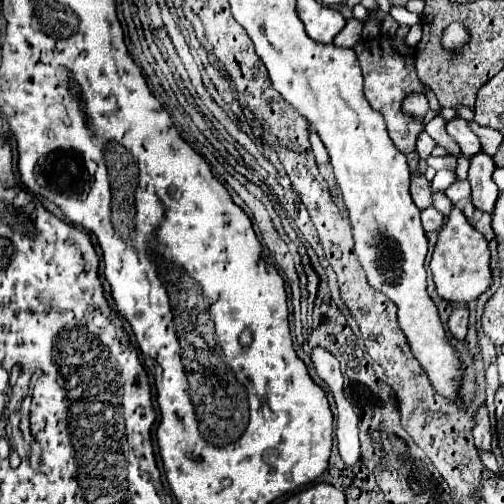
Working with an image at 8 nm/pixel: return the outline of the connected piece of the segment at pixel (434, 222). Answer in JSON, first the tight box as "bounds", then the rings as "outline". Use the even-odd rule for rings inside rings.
{"bounds":[421,207,443,233],"outline":[[[429,207],[429,209],[421,211],[421,223],[423,223],[425,233],[437,231],[437,229],[441,229],[441,225],[443,225],[443,215],[441,215],[435,207]]]}

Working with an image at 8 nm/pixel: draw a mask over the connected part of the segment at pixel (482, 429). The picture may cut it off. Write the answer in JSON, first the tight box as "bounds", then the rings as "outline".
{"bounds":[473,407,491,451],"outline":[[[479,407],[475,415],[475,427],[473,427],[473,437],[475,437],[475,447],[479,451],[491,451],[491,433],[489,433],[489,417],[487,417],[487,407]]]}

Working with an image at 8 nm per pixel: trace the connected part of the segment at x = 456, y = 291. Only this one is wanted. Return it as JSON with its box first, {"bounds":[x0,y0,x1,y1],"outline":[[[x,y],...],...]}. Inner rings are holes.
{"bounds":[429,207,493,303],"outline":[[[453,207],[443,229],[439,231],[439,239],[437,239],[437,245],[429,263],[437,293],[449,303],[475,301],[493,283],[489,259],[491,257],[489,257],[487,239],[479,231],[475,231],[475,227],[467,221],[467,217],[461,213],[459,207]]]}

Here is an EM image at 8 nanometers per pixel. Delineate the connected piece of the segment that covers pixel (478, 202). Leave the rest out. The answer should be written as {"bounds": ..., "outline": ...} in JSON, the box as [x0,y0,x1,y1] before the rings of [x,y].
{"bounds":[469,153,499,213],"outline":[[[477,153],[477,157],[471,157],[471,167],[469,167],[471,197],[475,209],[483,213],[493,213],[495,201],[499,197],[499,189],[491,179],[493,171],[495,171],[495,163],[493,159],[489,159],[489,155]]]}

